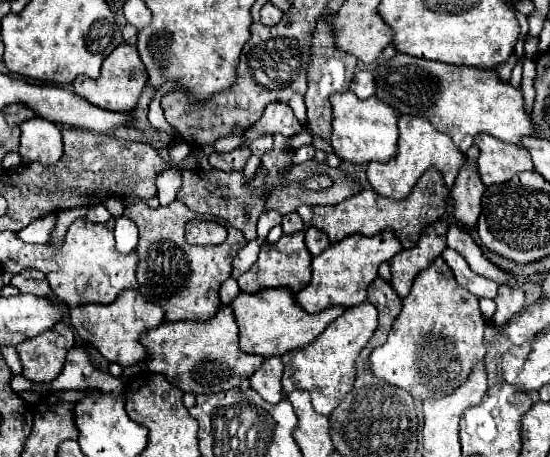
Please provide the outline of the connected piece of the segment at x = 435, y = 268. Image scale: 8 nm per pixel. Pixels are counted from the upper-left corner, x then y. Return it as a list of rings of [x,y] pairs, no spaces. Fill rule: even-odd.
[[[437,257],[427,271],[415,277],[387,341],[371,351],[369,369],[381,381],[409,391],[415,399],[439,399],[465,383],[475,365],[485,359],[483,331],[485,321],[479,311],[479,299],[467,293],[455,281],[447,263]]]

